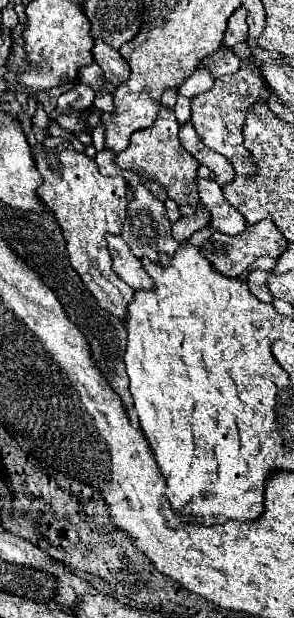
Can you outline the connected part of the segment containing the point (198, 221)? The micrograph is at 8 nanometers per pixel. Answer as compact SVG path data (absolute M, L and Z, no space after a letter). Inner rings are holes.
M203 202L197 204L197 212L191 214L191 216L183 216L181 220L173 222L173 236L179 240L179 242L185 242L187 238L191 238L197 230L205 228L207 224L211 222L211 214L207 210L207 206L203 206Z

